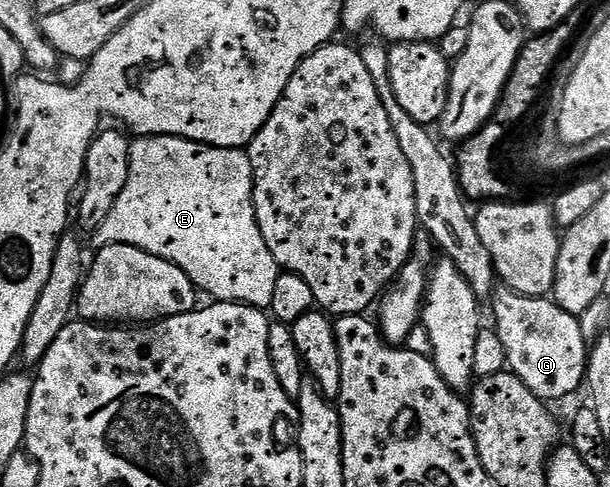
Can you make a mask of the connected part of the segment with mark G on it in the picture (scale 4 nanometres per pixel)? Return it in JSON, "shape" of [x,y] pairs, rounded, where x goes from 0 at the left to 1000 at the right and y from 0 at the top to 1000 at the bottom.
{"shape":[[[831,591],[811,598],[807,637],[813,643],[810,676],[823,698],[823,715],[830,715],[831,758],[846,768],[893,830],[907,830],[916,817],[931,817],[944,799],[956,795],[964,766],[966,696],[957,692],[946,647],[928,641],[903,610],[870,612],[856,608]]]}

